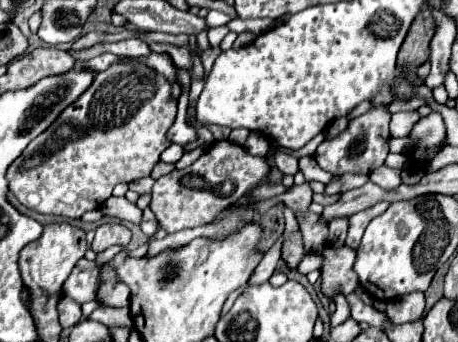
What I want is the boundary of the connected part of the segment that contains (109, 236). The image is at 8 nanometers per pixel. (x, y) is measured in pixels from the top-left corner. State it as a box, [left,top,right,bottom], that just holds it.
[91,223,131,253]

